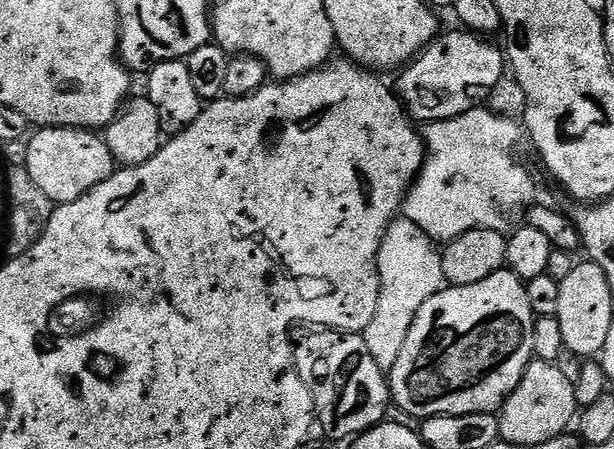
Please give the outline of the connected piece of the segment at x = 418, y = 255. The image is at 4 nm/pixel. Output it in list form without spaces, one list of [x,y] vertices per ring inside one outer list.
[[[403,216],[388,225],[384,239],[380,241],[376,261],[380,273],[380,299],[374,320],[370,320],[362,333],[366,348],[370,348],[370,356],[374,356],[374,364],[385,372],[391,372],[394,364],[398,364],[402,344],[406,344],[410,324],[414,324],[422,304],[426,304],[426,300],[430,300],[445,285],[440,255],[437,243],[428,238],[418,224]]]

